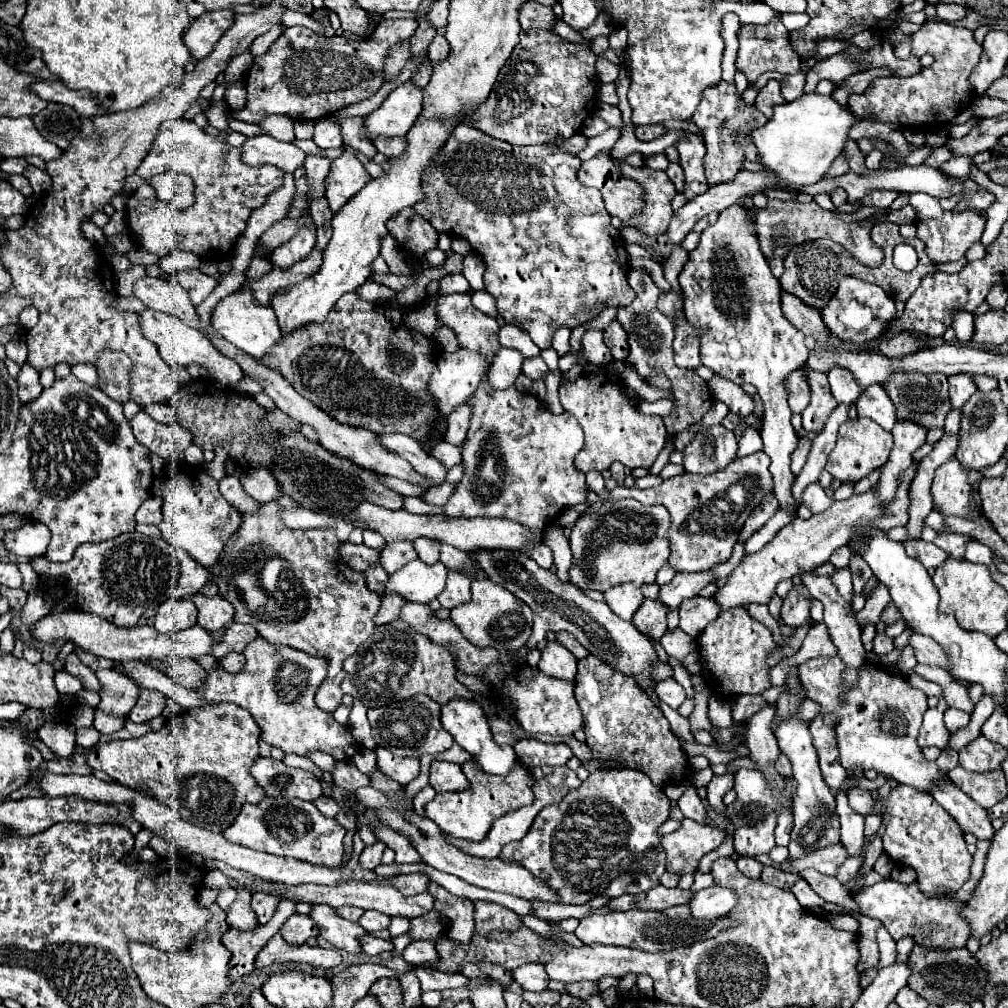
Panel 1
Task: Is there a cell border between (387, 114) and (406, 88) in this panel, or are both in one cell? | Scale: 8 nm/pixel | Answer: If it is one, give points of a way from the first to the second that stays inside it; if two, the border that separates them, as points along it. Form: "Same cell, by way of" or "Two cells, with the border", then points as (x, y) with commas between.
Same cell, by way of (393, 102)

